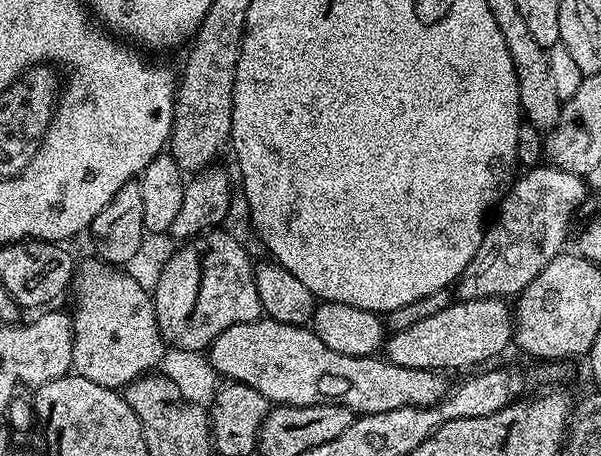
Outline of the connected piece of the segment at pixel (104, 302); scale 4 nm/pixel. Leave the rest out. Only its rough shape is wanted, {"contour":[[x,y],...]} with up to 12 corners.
{"contour":[[91,259],[70,286],[72,369],[107,389],[166,346],[156,302]]}

